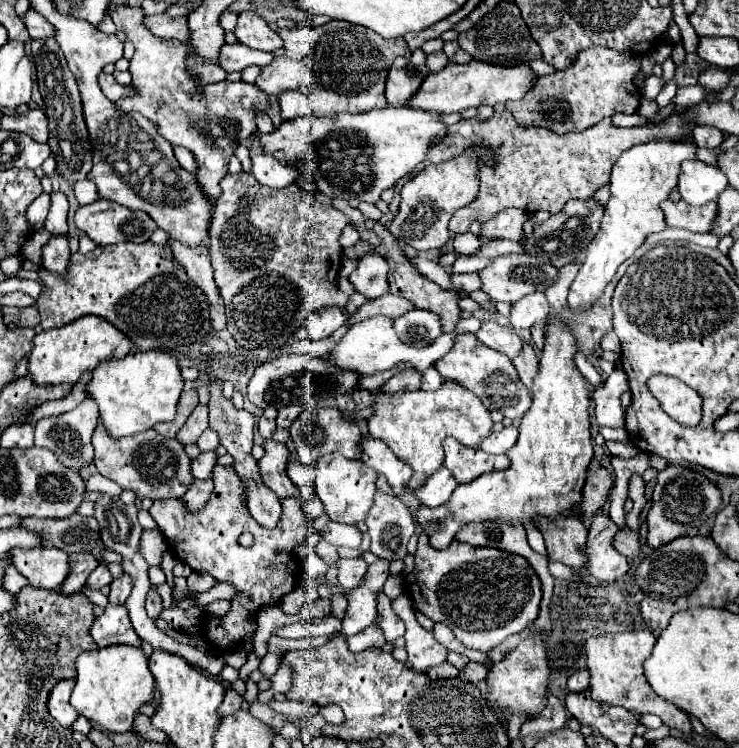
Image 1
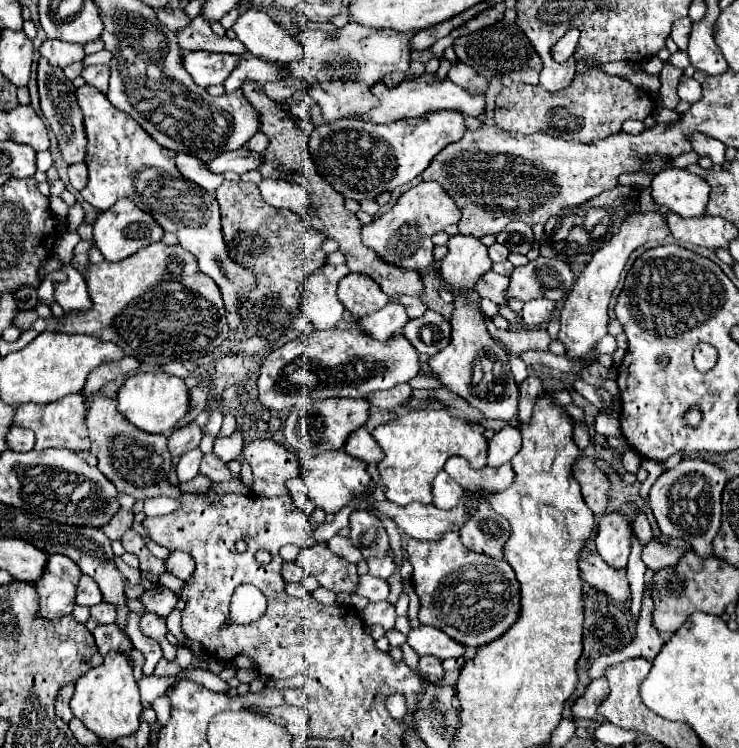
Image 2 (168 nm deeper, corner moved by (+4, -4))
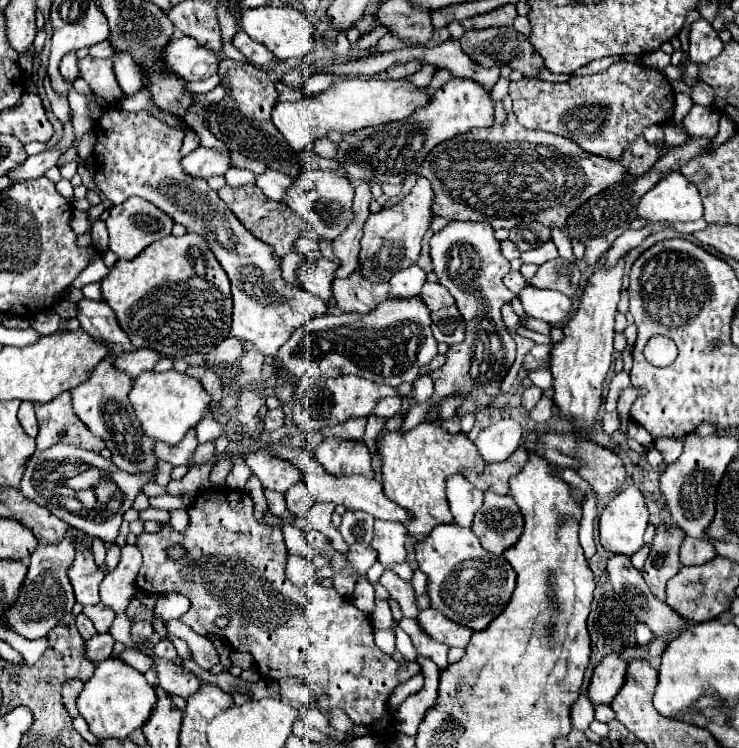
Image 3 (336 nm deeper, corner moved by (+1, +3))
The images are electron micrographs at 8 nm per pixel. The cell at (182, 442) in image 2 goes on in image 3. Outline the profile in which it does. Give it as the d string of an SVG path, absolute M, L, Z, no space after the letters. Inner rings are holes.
M195 429L187 431L187 435L175 443L175 445L167 445L167 443L155 443L155 455L157 459L163 459L171 465L185 465L185 467L193 467L191 459L197 447L197 433Z

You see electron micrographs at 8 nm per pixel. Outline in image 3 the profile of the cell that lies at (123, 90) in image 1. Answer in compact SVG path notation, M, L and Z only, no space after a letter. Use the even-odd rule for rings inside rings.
M79 59L79 77L105 101L119 103L119 99L123 99L123 91L119 91L119 83L115 83L115 71L111 71L111 59Z

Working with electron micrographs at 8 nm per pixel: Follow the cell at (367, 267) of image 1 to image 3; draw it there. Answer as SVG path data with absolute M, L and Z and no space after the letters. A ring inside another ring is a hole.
M353 271L349 277L333 281L333 297L341 311L369 313L389 297L389 283L373 283Z

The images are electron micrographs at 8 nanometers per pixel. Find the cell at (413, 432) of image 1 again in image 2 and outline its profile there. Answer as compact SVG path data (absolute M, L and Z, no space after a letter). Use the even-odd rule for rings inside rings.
M406 410L400 418L378 426L372 438L382 450L382 460L378 462L378 472L386 488L386 500L394 504L422 502L432 504L432 480L444 468L450 456L462 456L472 468L486 464L486 440L482 436L482 426L468 424L452 418L448 412L410 412Z

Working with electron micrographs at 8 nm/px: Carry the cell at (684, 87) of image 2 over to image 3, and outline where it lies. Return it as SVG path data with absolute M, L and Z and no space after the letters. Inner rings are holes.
M699 81L697 85L693 85L691 99L693 99L693 103L697 103L697 105L705 105L705 107L709 107L711 101L713 101L713 89L711 89L709 85L705 85L703 81Z

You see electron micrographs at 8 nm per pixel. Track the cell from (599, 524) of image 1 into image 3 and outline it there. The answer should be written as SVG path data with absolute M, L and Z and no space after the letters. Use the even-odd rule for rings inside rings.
M631 485L615 495L601 513L601 545L615 553L631 557L643 547L643 533L649 523L649 511L641 491Z

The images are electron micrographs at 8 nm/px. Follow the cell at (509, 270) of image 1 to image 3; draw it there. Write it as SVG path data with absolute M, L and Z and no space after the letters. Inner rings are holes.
M557 257L553 261L539 265L535 277L531 279L531 285L537 289L555 289L567 297L573 297L579 291L579 279L581 279L579 267Z

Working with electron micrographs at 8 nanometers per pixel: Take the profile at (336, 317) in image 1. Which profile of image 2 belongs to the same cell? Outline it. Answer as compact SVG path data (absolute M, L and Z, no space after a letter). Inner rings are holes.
M324 264L306 278L302 308L311 322L314 322L314 328L334 328L342 320L344 306L340 306L340 300L336 298L336 286L348 272L350 270L346 264Z

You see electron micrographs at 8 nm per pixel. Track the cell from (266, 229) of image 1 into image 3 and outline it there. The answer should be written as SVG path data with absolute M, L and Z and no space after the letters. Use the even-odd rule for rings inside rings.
M225 185L217 193L227 203L227 207L235 213L235 217L239 217L243 227L247 227L247 231L251 231L259 241L273 247L273 255L277 259L291 253L295 247L295 241L307 231L307 223L303 223L303 219L299 219L295 211L291 211L285 203L271 201L255 185L247 185L247 187L227 187Z

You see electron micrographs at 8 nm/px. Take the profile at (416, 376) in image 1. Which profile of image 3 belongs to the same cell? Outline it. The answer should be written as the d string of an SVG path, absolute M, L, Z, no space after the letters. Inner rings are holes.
M383 397L377 403L373 415L377 415L377 417L393 417L399 411L399 407L401 407L401 397Z

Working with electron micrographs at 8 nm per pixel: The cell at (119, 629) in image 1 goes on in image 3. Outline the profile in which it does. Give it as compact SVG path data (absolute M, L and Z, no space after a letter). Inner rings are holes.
M109 631L107 633L97 633L95 637L91 637L87 641L87 657L93 659L95 663L99 663L105 657L111 657L113 645L115 645L115 639L111 637Z

